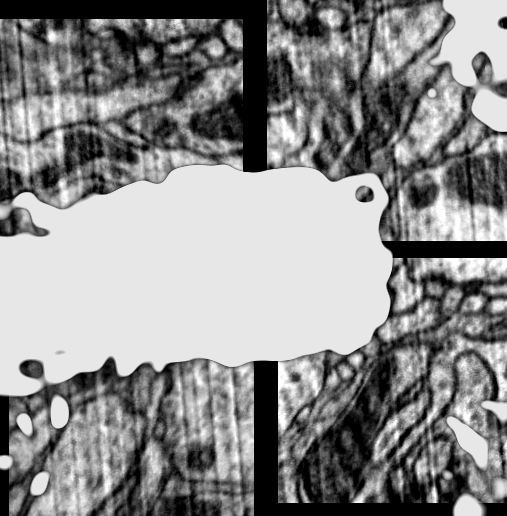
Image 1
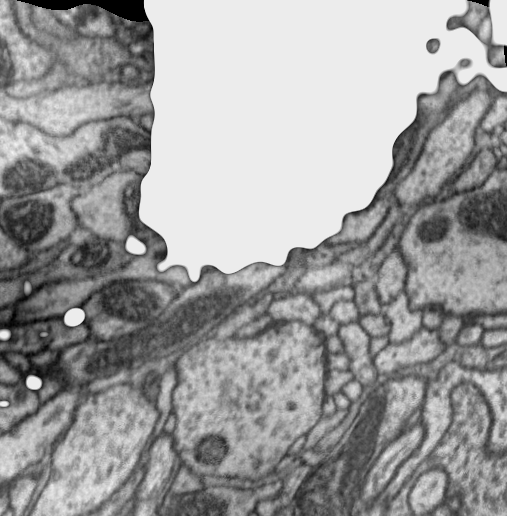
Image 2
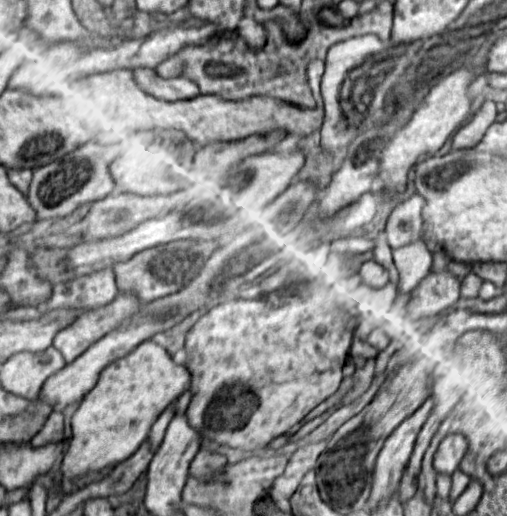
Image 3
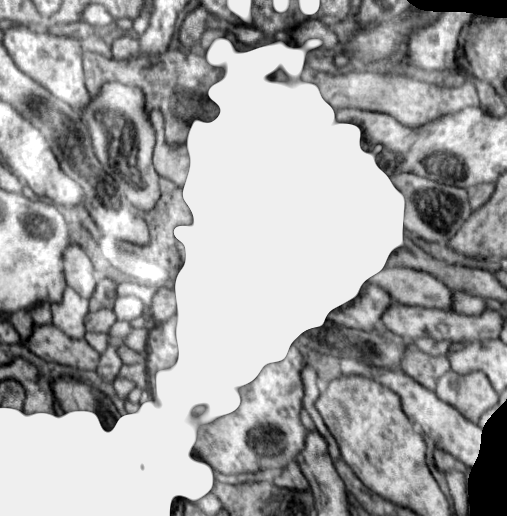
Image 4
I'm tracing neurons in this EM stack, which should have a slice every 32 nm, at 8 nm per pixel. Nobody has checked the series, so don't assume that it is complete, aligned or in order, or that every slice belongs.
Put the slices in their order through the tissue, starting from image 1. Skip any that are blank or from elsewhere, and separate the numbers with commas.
1, 2, 4, 3

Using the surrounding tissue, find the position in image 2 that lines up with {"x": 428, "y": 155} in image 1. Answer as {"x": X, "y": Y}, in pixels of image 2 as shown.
{"x": 439, "y": 190}

